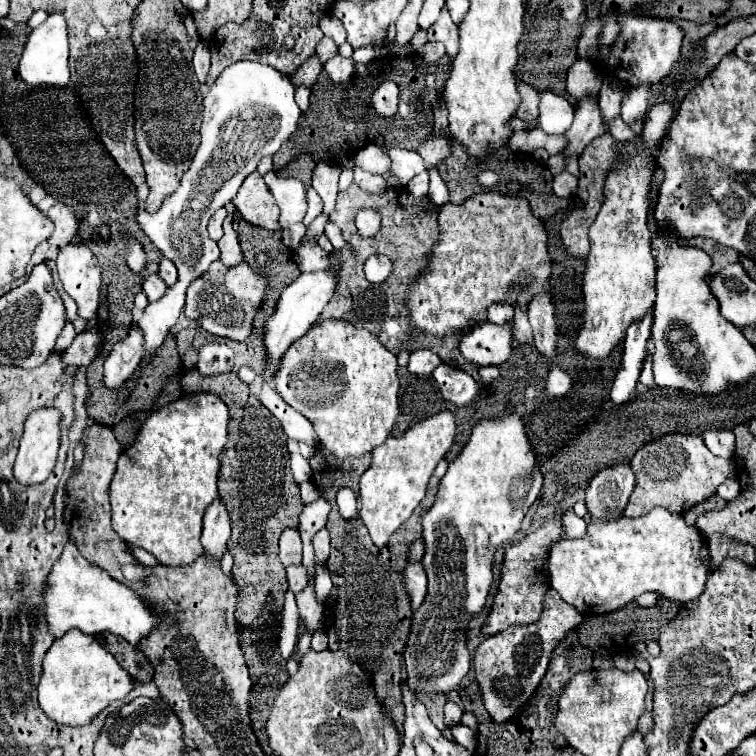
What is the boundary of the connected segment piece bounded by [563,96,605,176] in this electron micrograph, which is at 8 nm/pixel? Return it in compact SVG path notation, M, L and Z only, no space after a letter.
M587 96L579 102L575 110L575 120L571 128L565 132L565 136L569 138L569 146L563 152L567 156L567 172L571 172L573 176L579 176L579 168L577 168L579 154L593 138L603 134L605 134L605 120L599 110L599 100L593 96Z

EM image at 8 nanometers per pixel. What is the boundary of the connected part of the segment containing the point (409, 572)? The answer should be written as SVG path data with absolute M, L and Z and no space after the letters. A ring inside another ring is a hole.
M409 562L405 568L405 586L411 596L413 610L419 610L425 596L427 596L427 574L421 562Z

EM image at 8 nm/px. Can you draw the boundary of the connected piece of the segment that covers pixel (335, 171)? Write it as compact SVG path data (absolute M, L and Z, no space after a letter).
M319 162L313 170L311 176L311 184L317 190L317 194L321 196L323 204L325 204L325 214L331 214L331 210L335 208L335 198L337 198L337 178L339 178L339 168L331 166L327 162Z

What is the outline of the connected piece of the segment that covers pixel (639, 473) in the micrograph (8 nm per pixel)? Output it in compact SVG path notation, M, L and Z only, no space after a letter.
M667 434L645 444L635 452L631 468L637 484L623 516L643 516L655 506L669 512L687 512L695 504L713 496L721 482L737 476L733 460L713 456L703 444L703 438L695 434Z

